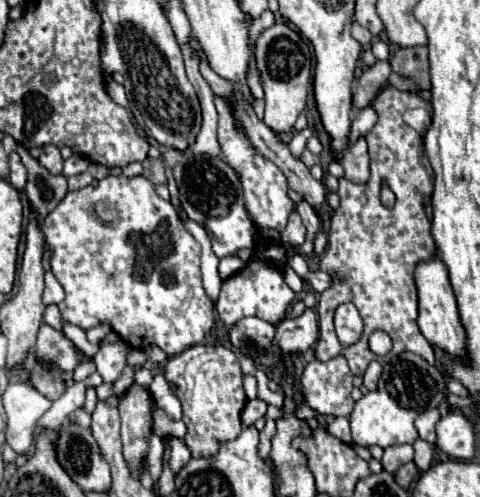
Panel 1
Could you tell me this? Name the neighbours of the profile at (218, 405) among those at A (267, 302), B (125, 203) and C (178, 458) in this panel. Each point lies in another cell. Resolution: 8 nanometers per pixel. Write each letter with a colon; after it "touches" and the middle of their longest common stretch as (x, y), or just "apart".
A: apart
B: touches (187, 347)
C: touches (187, 447)

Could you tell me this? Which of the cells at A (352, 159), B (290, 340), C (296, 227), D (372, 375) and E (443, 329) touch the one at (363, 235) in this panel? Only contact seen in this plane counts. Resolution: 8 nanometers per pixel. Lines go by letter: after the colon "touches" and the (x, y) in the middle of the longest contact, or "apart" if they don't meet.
A: touches (368, 167)
B: touches (318, 326)
C: apart
D: touches (368, 365)
E: touches (417, 303)

